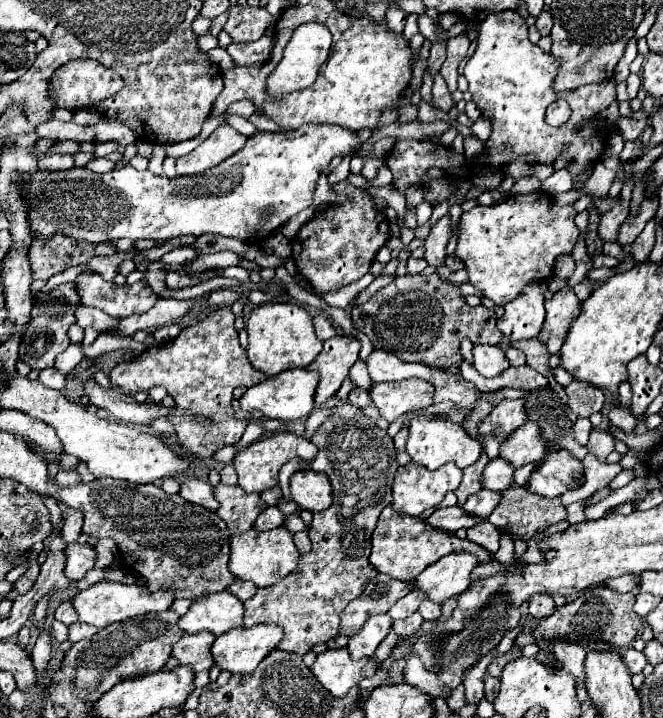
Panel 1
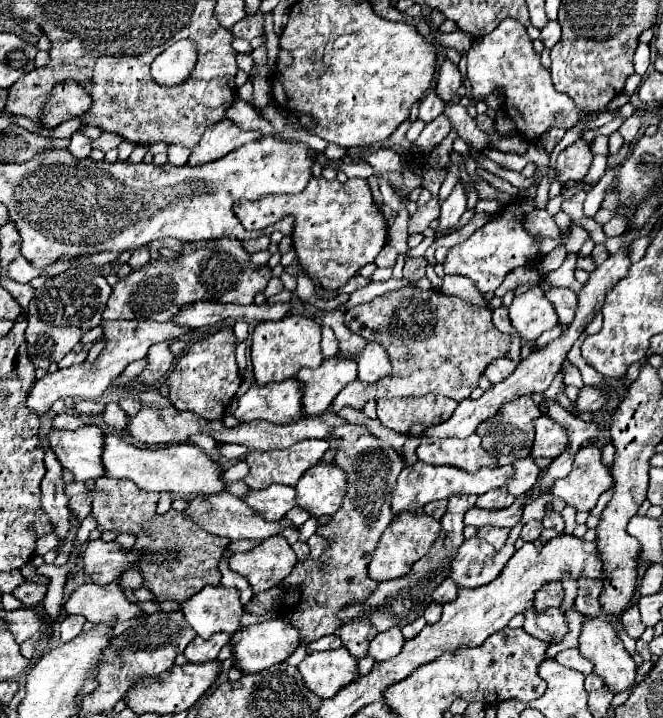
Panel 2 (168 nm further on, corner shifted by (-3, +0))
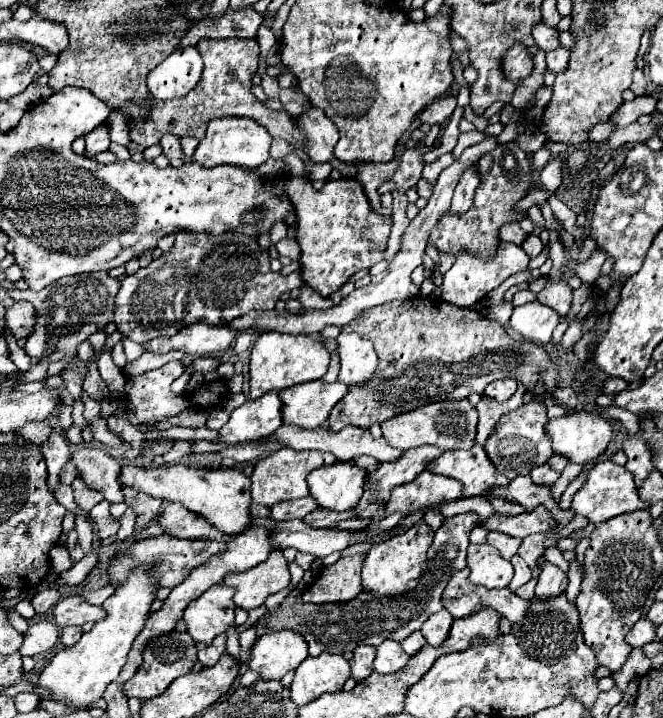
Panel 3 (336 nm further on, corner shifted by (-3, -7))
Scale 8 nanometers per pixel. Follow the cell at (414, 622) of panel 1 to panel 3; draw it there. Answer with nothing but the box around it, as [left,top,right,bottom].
[401,631,425,655]

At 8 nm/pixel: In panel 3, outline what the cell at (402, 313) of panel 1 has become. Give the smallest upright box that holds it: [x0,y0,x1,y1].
[329,297,559,431]

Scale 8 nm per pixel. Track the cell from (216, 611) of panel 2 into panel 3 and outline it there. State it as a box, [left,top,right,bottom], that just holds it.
[183,585,235,645]

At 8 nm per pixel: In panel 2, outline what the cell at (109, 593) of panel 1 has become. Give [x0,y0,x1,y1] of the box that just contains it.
[63,584,141,624]

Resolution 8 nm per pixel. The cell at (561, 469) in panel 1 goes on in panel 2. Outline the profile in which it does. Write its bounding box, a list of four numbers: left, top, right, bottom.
[551,446,611,512]

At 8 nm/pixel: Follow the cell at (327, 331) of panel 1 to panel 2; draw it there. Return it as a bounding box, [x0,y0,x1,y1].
[321,328,339,358]

